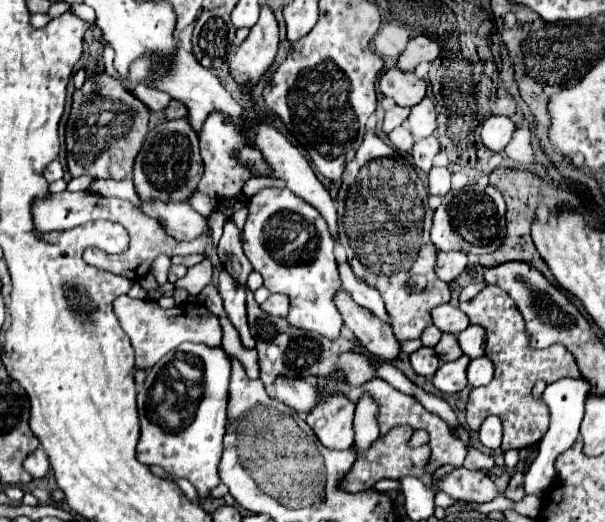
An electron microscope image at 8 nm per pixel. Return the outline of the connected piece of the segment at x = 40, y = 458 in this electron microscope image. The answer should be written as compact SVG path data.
M39 446L35 452L31 452L25 460L23 460L23 468L33 474L33 478L43 478L49 472L49 458L45 454L45 450Z

